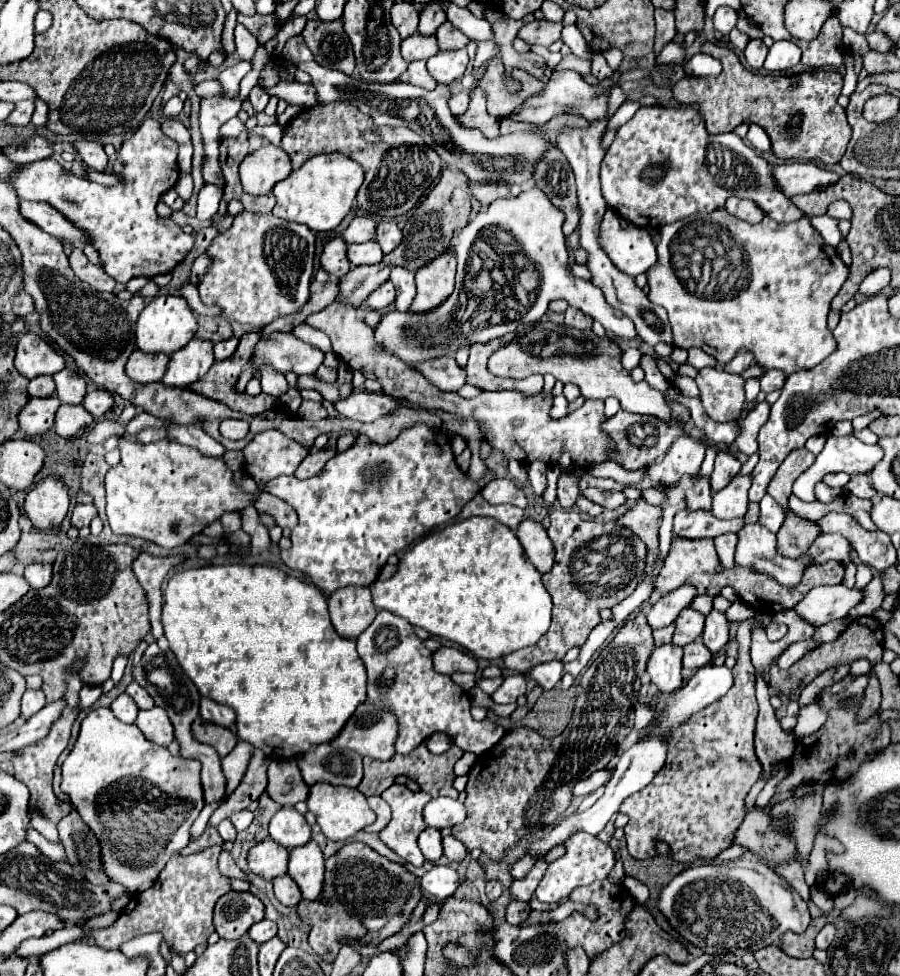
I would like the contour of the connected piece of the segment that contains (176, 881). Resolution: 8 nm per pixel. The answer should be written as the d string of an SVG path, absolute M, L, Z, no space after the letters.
M209 846L207 850L201 850L189 856L175 854L167 862L167 866L163 868L163 872L159 874L159 878L155 880L151 888L131 896L131 902L121 910L115 924L107 928L87 930L85 940L93 936L97 946L107 948L107 950L117 950L119 944L135 936L149 934L149 932L161 932L165 940L169 942L169 946L177 950L179 954L187 954L195 946L205 944L209 934L215 932L213 906L223 894L231 892L229 878L217 870L219 852L221 852L221 846Z

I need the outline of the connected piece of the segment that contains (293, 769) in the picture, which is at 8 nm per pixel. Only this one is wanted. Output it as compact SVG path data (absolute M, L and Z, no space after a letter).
M273 760L269 764L267 794L281 806L295 806L307 800L309 786L303 782L295 760Z

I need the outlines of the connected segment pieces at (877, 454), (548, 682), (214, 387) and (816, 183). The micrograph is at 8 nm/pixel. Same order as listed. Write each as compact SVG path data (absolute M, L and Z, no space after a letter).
M829 434L827 436L827 442L825 442L825 448L821 450L821 454L817 456L817 460L813 462L811 468L807 468L793 484L793 494L797 498L801 498L803 502L816 501L815 484L823 480L825 474L829 472L847 472L847 474L855 474L855 472L861 472L861 474L867 474L869 468L875 466L875 462L879 462L879 458L883 458L883 450L879 450L879 446L869 446L869 444L863 444L861 440L857 440L855 436L833 436Z
M545 662L541 666L535 666L529 672L529 678L533 678L535 682L539 682L539 686L543 690L553 690L555 684L561 680L563 676L563 664L561 662Z
M257 332L245 334L245 336L239 340L235 354L233 354L231 358L223 360L223 362L215 362L215 364L211 366L211 370L209 370L203 378L199 378L199 382L193 382L193 386L189 386L189 390L199 392L201 396L207 396L207 398L211 398L211 400L219 400L219 402L227 404L231 410L239 410L239 412L245 412L245 414L263 414L265 410L271 410L273 406L279 406L279 398L271 398L271 396L267 396L264 392L261 392L259 396L255 396L255 398L251 398L251 396L247 396L247 394L237 394L237 392L235 392L237 376L241 374L243 366L251 360L251 352L253 352L253 346L255 346L257 342L259 342L259 334L257 334Z
M793 162L783 166L773 166L773 176L777 186L789 196L807 194L825 186L831 186L839 180L837 172L819 168L811 162Z

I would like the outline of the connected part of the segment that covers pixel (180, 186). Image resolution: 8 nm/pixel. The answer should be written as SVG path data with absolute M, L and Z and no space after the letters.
M187 172L181 174L177 184L175 184L175 190L187 202L191 198L191 194L193 194L193 178L191 178L191 174L187 174Z

